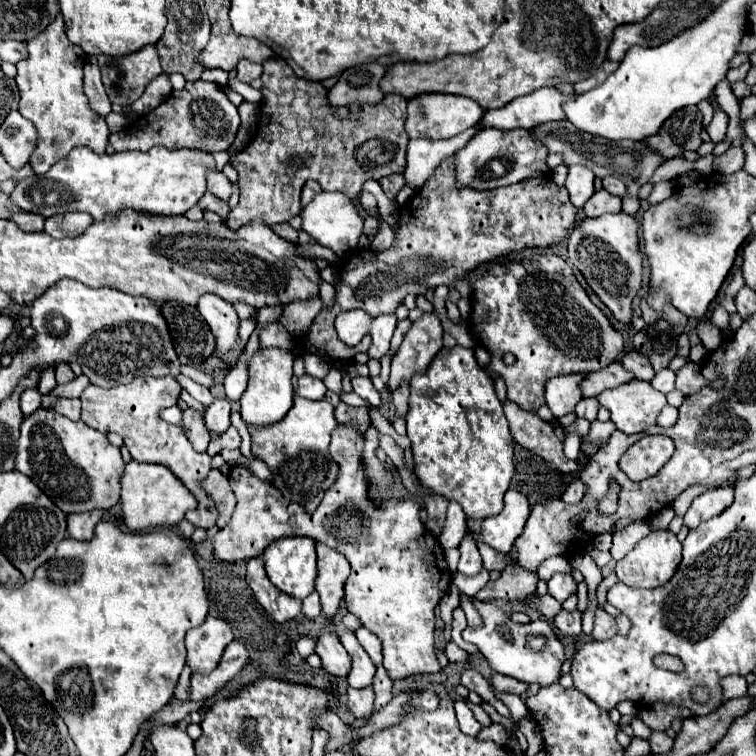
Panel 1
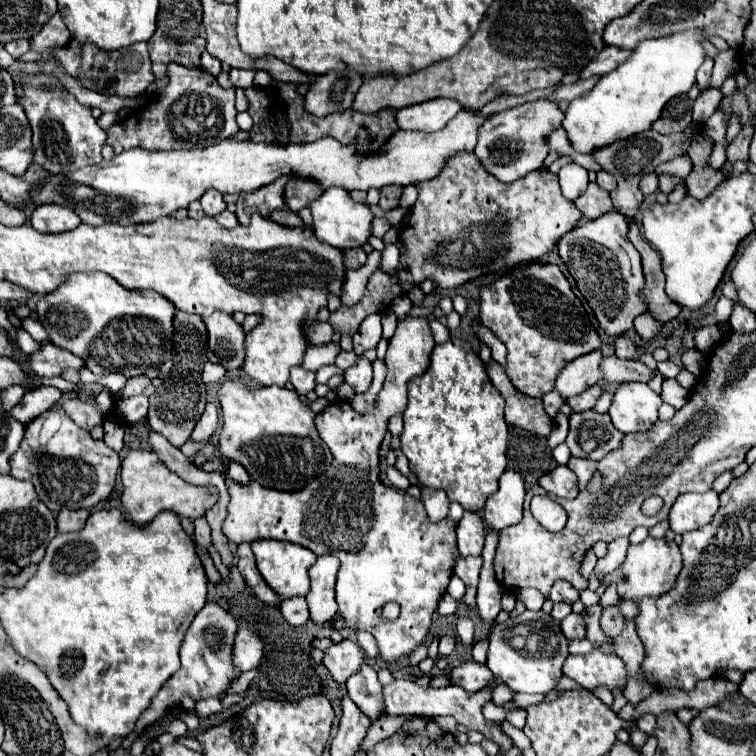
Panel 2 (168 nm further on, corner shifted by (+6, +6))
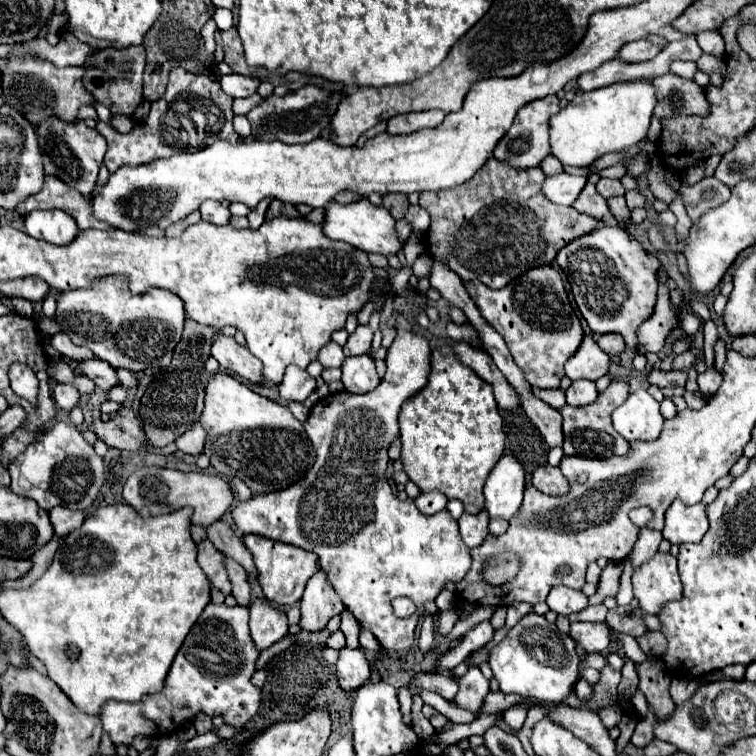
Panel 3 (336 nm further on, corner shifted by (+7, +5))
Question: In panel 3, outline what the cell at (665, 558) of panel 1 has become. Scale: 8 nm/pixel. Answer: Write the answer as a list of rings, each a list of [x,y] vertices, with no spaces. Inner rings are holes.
[[[656,553],[632,575],[634,597],[644,613],[658,615],[664,603],[682,597],[682,583],[676,569],[676,559],[670,553]]]

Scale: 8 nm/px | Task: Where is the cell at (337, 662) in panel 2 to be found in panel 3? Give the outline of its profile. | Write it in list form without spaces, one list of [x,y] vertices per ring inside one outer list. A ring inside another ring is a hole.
[[[362,649],[340,651],[340,659],[336,663],[336,677],[344,691],[356,691],[370,679],[370,665]]]

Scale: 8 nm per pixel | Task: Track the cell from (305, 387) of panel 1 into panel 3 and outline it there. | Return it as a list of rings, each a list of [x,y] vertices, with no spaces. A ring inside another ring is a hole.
[[[288,367],[282,383],[278,385],[280,397],[286,401],[306,401],[306,397],[316,389],[316,379],[312,379],[304,369]]]

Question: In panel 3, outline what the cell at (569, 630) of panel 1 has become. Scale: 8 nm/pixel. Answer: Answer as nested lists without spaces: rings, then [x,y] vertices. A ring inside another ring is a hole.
[[[572,623],[570,637],[588,649],[588,653],[606,651],[610,645],[610,629],[606,623]]]

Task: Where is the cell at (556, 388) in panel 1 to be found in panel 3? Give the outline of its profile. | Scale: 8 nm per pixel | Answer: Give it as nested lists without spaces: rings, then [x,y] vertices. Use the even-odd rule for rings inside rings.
[[[586,333],[578,351],[566,361],[566,375],[572,381],[576,379],[596,381],[608,373],[608,367],[610,367],[610,357],[596,345],[594,337]]]

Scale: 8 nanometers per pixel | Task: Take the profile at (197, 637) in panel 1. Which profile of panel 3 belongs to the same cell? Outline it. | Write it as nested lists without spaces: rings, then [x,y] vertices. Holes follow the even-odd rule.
[[[210,603],[210,605],[204,609],[204,613],[200,615],[200,619],[194,623],[194,627],[190,629],[190,633],[188,633],[186,641],[182,643],[180,651],[176,653],[174,663],[172,663],[172,667],[170,667],[170,671],[168,671],[168,675],[166,675],[166,681],[164,681],[162,691],[158,691],[158,693],[154,693],[154,695],[146,695],[146,697],[142,697],[138,703],[108,701],[106,705],[102,705],[102,725],[104,725],[104,731],[110,735],[110,739],[112,739],[114,745],[126,745],[126,747],[128,747],[128,745],[132,743],[132,739],[138,737],[138,735],[144,735],[144,737],[160,737],[160,733],[164,733],[164,731],[158,731],[158,729],[172,731],[176,725],[182,725],[182,723],[192,721],[198,713],[206,713],[206,715],[210,715],[210,717],[222,717],[224,723],[230,725],[230,727],[242,727],[242,725],[246,725],[250,719],[256,717],[256,713],[258,713],[258,709],[260,709],[260,703],[262,703],[262,691],[260,691],[260,687],[252,685],[252,681],[250,681],[252,675],[254,675],[254,671],[256,671],[256,659],[258,659],[258,655],[260,655],[260,649],[254,649],[254,641],[252,641],[252,637],[250,637],[250,629],[248,629],[248,609],[238,607],[238,605],[236,605],[236,607],[226,607],[226,605],[214,605],[214,603]]]

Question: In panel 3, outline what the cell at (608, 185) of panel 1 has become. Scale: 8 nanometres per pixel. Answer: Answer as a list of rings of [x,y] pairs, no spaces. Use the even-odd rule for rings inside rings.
[[[600,179],[598,183],[596,183],[596,189],[598,189],[598,193],[602,195],[602,197],[614,197],[614,195],[624,195],[624,187],[622,187],[622,183],[620,181],[616,181],[616,179]]]

